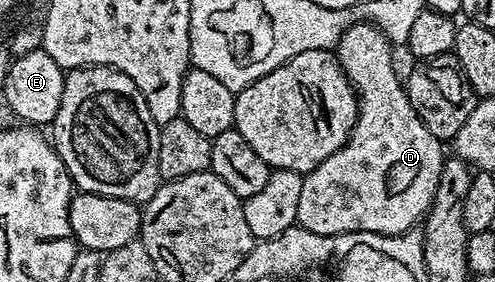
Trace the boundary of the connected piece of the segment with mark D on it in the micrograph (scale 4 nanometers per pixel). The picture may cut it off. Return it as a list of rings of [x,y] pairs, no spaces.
[[[356,22],[340,38],[336,49],[338,65],[350,79],[358,98],[358,120],[346,145],[324,158],[316,170],[305,173],[300,186],[300,210],[297,227],[312,234],[334,237],[345,232],[375,232],[395,236],[409,232],[429,212],[440,182],[444,163],[443,141],[437,140],[410,105],[403,81],[394,69],[390,40],[369,22]]]

